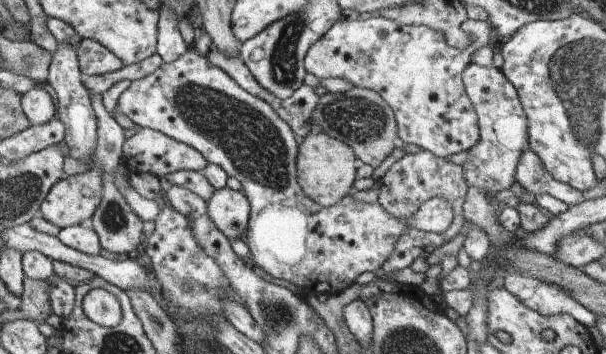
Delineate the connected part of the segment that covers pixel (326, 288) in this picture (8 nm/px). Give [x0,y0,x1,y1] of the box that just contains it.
[114,46,454,295]

